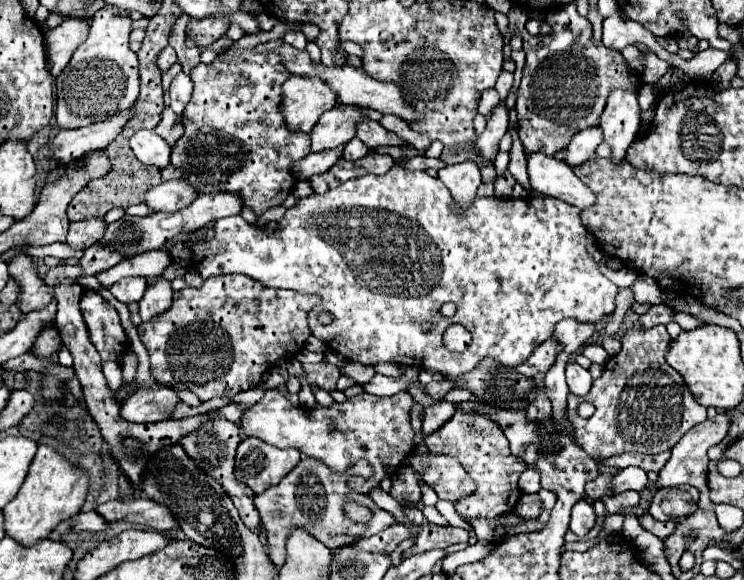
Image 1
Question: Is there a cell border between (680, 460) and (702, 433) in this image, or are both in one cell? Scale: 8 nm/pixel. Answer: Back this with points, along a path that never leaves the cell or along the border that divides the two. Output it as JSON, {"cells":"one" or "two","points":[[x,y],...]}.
{"cells":"one","points":[[688,444]]}

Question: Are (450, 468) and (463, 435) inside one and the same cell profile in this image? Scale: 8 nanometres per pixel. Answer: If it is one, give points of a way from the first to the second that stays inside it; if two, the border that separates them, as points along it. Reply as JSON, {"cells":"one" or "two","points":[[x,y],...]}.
{"cells":"two","points":[[429,453],[435,456],[456,458],[463,465],[467,474],[474,480],[476,490],[470,496],[465,496],[454,503]]}

